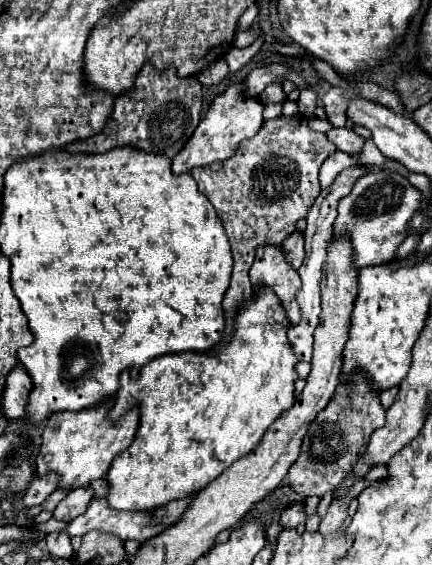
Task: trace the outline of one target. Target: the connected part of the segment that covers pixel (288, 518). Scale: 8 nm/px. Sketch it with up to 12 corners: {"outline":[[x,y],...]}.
{"outline":[[292,503],[282,511],[282,529],[302,529],[306,513],[302,503]]}

